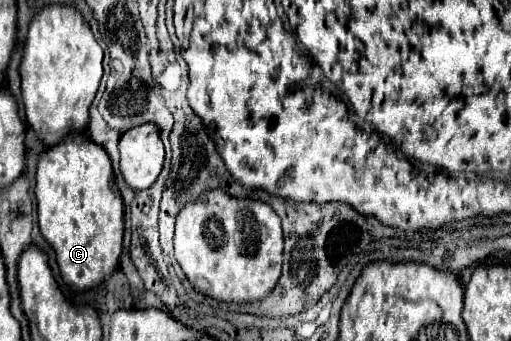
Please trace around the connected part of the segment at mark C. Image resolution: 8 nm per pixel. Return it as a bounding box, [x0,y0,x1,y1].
[34,132,124,288]

